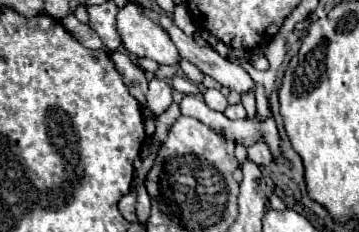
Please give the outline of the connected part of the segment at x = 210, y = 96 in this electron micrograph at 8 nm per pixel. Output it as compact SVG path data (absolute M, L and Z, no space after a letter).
M206 90L204 92L204 102L212 108L212 110L218 110L218 112L224 112L228 102L226 102L226 96L220 92L220 90Z

